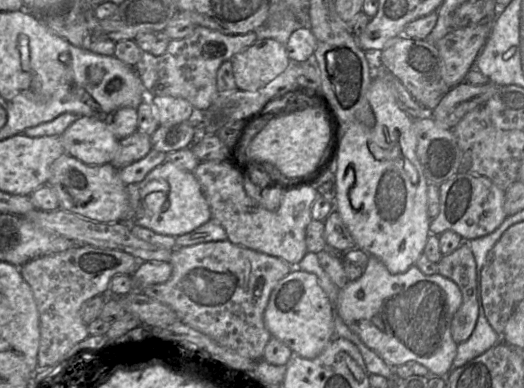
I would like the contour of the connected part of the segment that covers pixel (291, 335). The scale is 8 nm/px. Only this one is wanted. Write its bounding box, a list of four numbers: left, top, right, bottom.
[264,268,335,359]

